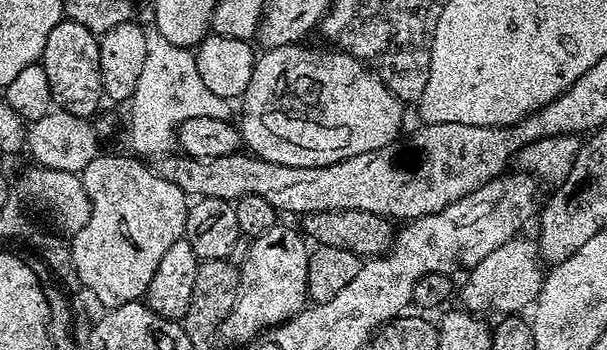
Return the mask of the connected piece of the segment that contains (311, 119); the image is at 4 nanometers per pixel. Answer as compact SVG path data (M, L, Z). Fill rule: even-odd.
M300 43L270 48L253 61L253 77L240 101L239 119L241 139L252 155L279 166L327 166L355 154L379 150L402 135L403 105L372 68L340 50L324 52L321 48L305 47Z

